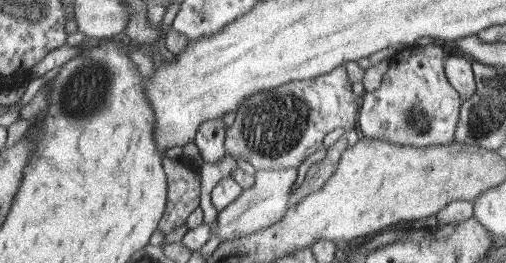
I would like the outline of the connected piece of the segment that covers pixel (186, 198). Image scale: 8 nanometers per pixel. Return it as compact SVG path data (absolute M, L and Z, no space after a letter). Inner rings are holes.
M167 157L163 158L161 164L164 167L166 178L168 178L168 203L166 204L165 215L161 219L160 230L163 235L168 235L178 227L185 225L188 216L197 207L202 209L202 197L206 197L206 193L202 193L202 165L196 168L189 159L183 158L175 161Z

